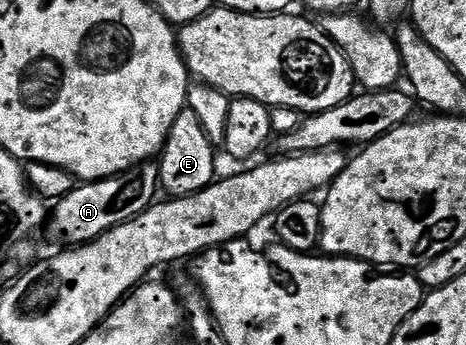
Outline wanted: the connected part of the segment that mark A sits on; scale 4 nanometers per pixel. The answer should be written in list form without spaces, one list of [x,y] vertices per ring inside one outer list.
[[[156,161],[140,162],[122,174],[104,178],[98,182],[81,182],[74,185],[65,198],[56,199],[51,217],[47,222],[47,231],[57,242],[65,242],[66,247],[84,246],[86,242],[94,242],[103,232],[115,228],[119,224],[127,224],[135,216],[139,216],[148,206],[152,206],[159,194],[161,185],[161,167]]]

